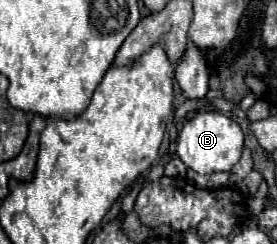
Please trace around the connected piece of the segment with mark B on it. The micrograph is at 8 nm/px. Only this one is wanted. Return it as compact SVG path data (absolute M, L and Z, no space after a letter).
M205 112L193 116L191 120L185 122L177 138L177 154L181 162L201 176L231 170L239 162L241 150L243 150L243 132L239 124L221 112Z

